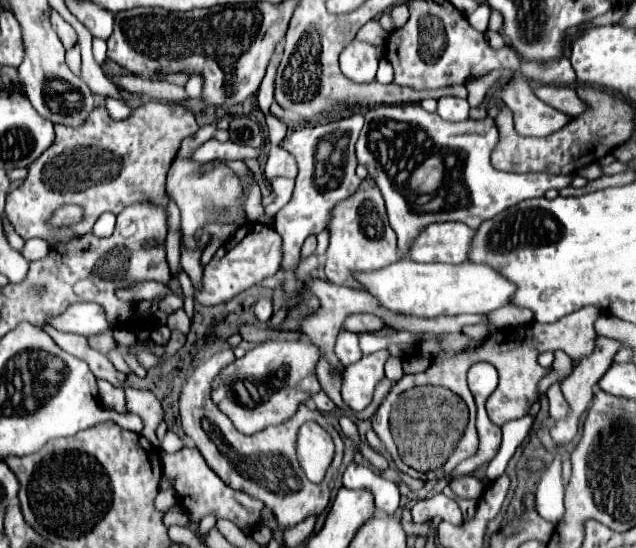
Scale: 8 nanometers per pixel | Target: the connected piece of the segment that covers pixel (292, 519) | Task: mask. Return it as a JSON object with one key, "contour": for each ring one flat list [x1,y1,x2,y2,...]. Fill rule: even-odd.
{"contour":[[224,345,216,355,212,355,204,363,200,363,194,369,194,373,186,379,186,383,180,391,180,399,178,399,182,429,196,443,196,447,204,455,208,467,212,467,212,471,216,471,216,475,220,475,220,479,224,479,224,483,228,483,236,491,244,491,246,495,260,499,274,513,280,527,292,527,292,525,304,521,308,515,322,513,324,507,328,505,332,473,342,463,342,439,340,439,338,431,330,425,326,415,322,415,320,411,312,411,308,405,302,405,296,411,296,415,292,415,292,419,288,419,280,425,264,427,262,431,258,431,254,435,242,435,232,425,228,415,224,415,212,403,212,397,210,397,214,377,226,365,230,365,234,361,236,361,236,357,234,357,232,349,228,345],[306,421,316,421,320,427,324,427,332,435,334,445,336,445,336,453,334,453,330,471,328,471,326,479,318,485,314,485,306,479,306,475,302,473,298,459,296,459,296,433,298,433,300,425]]}

